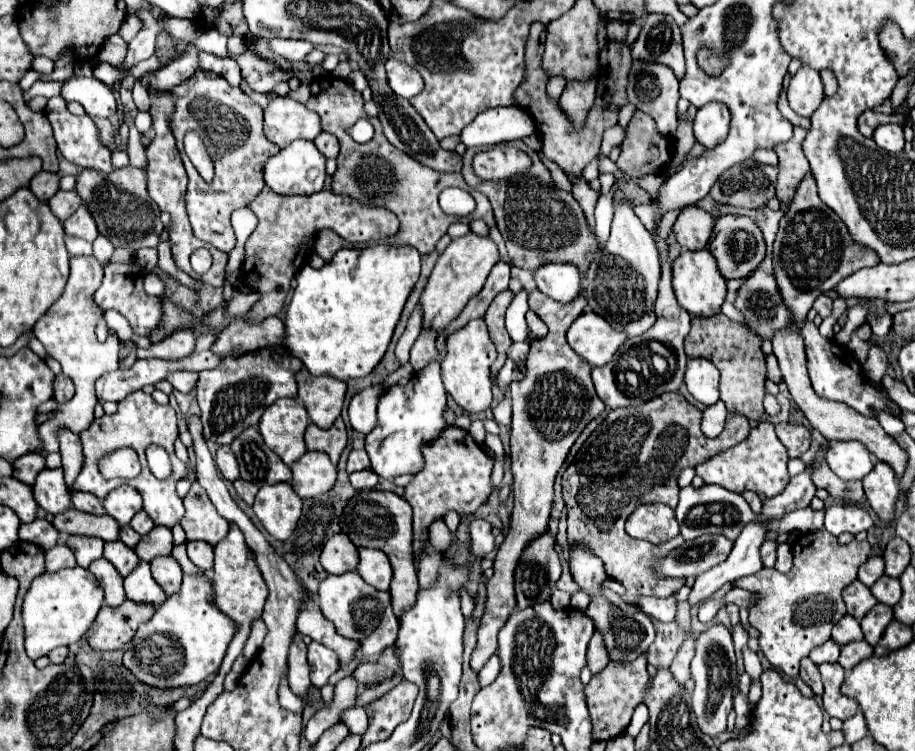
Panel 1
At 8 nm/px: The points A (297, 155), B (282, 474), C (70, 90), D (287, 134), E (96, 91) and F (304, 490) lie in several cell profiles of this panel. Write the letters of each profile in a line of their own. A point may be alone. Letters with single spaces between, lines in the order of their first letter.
A
B
C E
D
F

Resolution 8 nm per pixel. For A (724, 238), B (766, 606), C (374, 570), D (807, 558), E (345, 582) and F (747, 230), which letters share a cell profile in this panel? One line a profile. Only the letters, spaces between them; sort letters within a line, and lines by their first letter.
A F
B D
C
E

